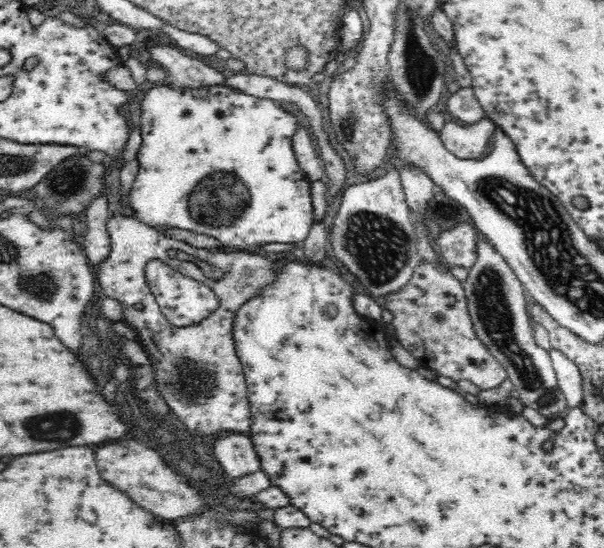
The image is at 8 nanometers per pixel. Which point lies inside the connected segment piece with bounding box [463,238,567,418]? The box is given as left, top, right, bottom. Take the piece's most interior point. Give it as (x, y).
(497, 305)

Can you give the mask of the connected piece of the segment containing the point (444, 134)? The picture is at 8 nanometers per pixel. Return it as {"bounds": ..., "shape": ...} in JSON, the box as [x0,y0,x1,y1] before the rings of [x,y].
{"bounds":[439,118,498,159],"shape":[[[488,118],[469,125],[445,122],[439,133],[444,146],[462,159],[478,159],[484,152],[490,138],[498,127]]]}

